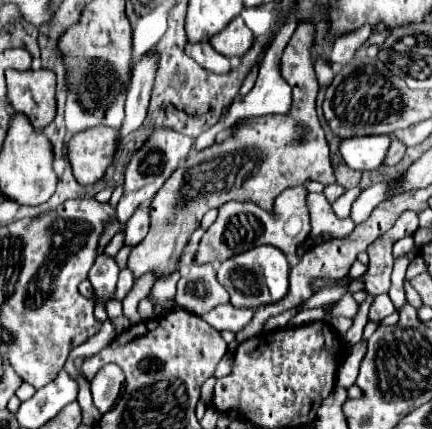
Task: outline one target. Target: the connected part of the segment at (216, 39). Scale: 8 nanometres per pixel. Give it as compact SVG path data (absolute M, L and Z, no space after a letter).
M238 16L208 42L216 52L224 56L244 56L252 48L254 34L250 28L246 28L244 20Z

